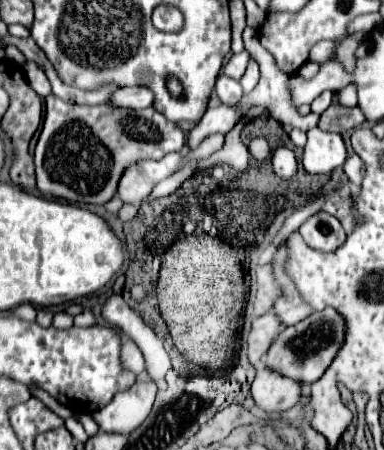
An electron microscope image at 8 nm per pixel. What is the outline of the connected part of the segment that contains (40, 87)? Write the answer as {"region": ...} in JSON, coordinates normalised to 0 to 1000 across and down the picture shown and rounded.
{"region":[[[65,136],[60,158],[65,158],[65,171],[70,171],[76,189],[91,198],[91,207],[96,207],[102,216],[122,216],[122,211],[133,207],[128,176],[122,176],[122,167],[112,162],[112,153],[107,153],[91,136]]]}

